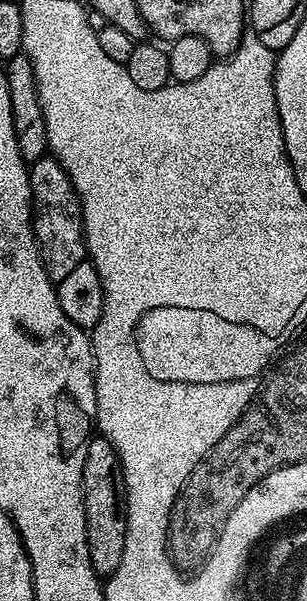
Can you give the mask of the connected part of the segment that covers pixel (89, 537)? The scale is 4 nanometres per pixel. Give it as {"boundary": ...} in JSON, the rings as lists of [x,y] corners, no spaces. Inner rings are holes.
{"boundary":[[[103,436],[88,439],[86,448],[86,464],[82,468],[82,488],[84,489],[84,515],[86,516],[86,544],[90,548],[90,564],[94,564],[94,572],[101,579],[107,580],[114,572],[118,572],[118,564],[122,564],[122,552],[126,548],[126,524],[128,511],[124,496],[124,473],[116,455],[114,444]]]}

